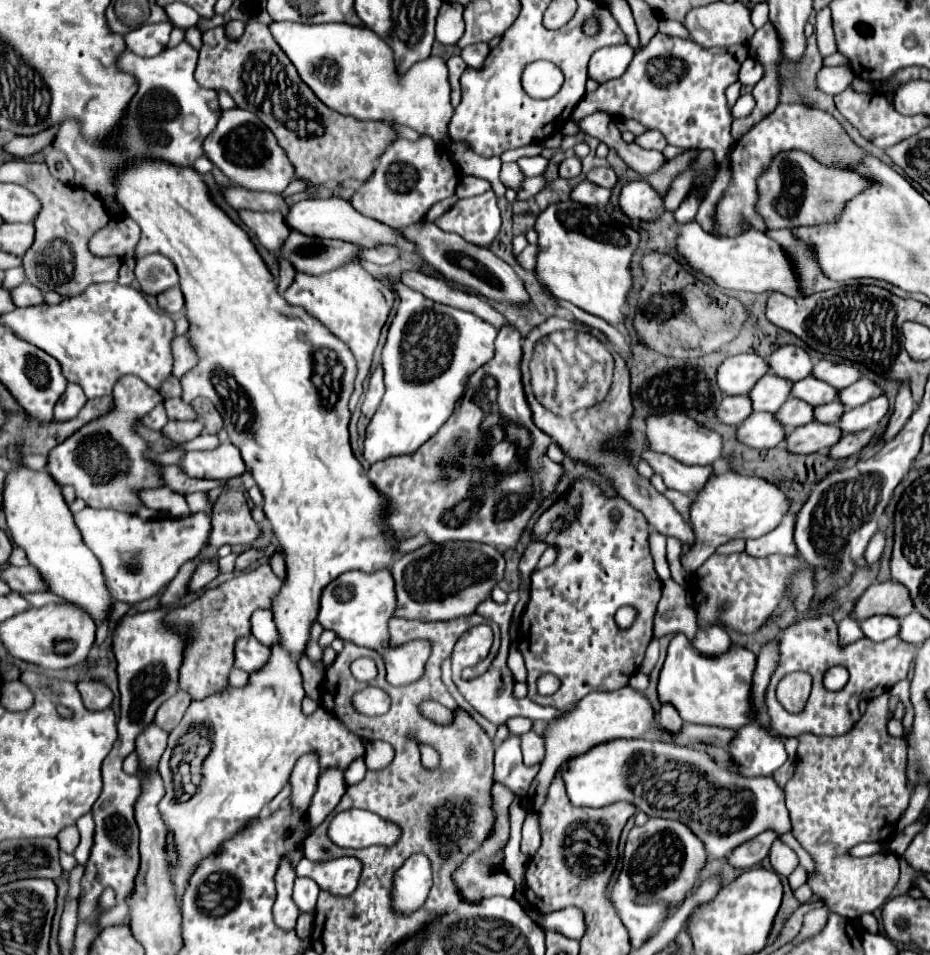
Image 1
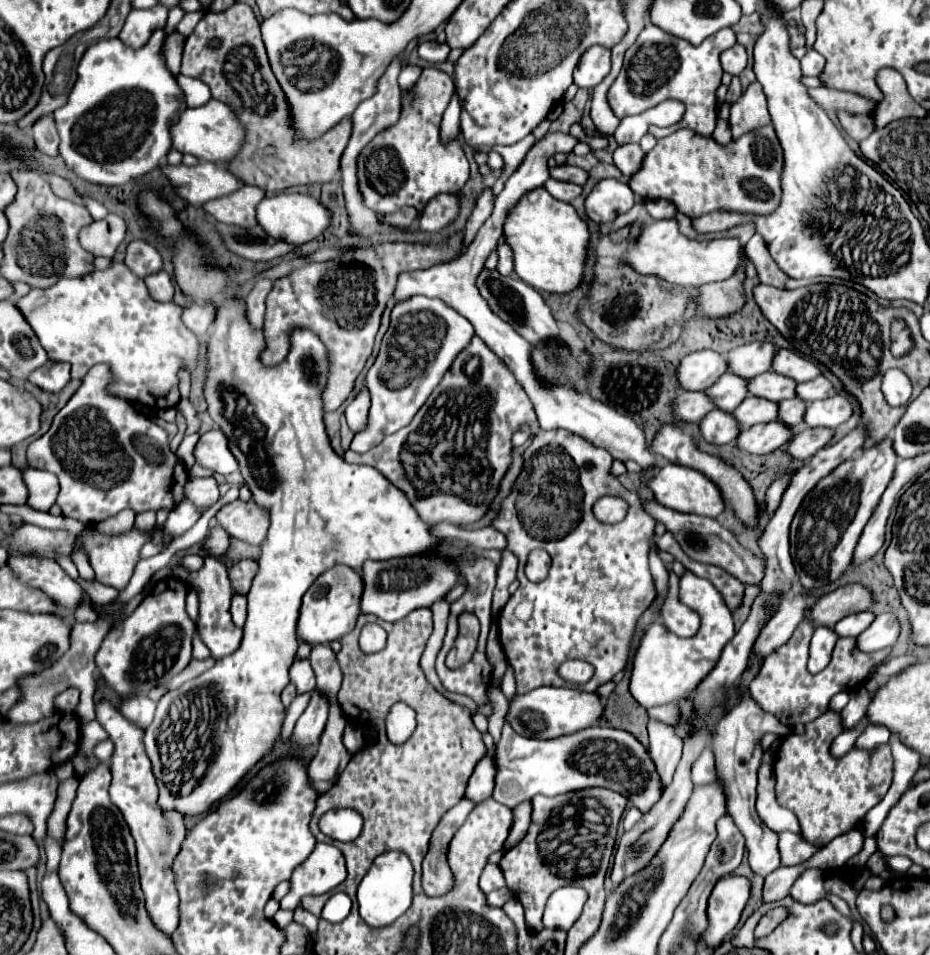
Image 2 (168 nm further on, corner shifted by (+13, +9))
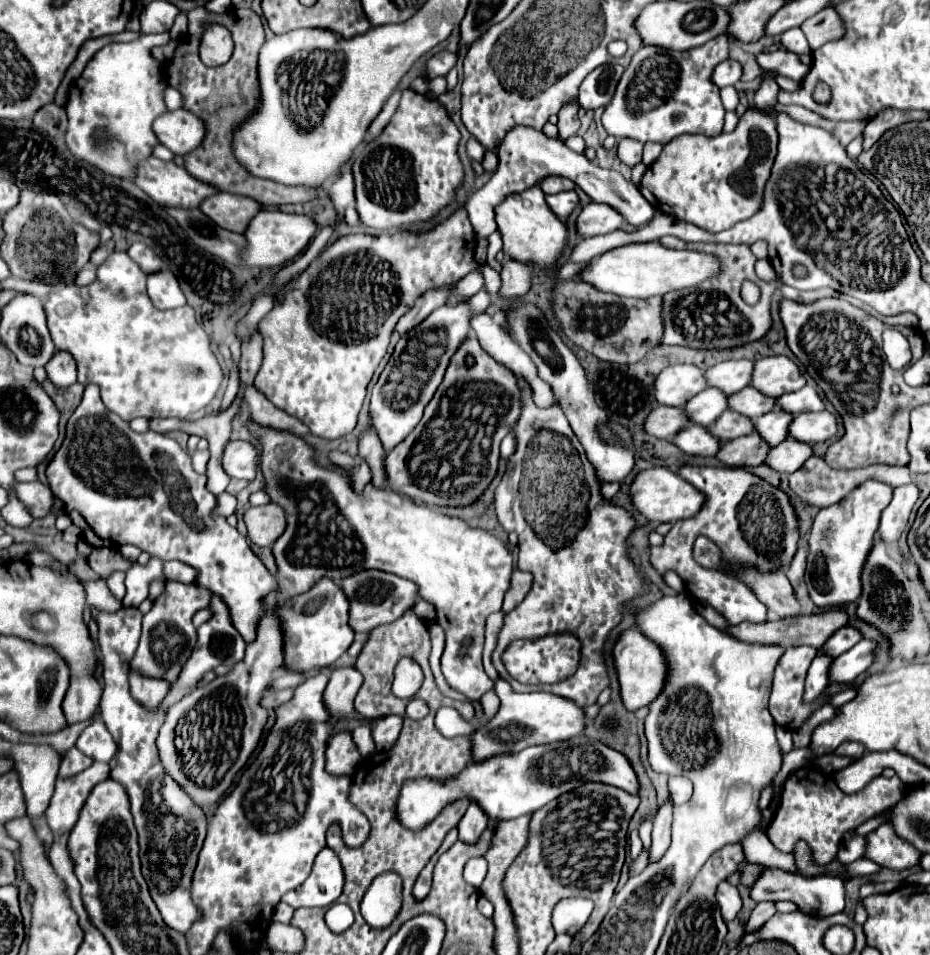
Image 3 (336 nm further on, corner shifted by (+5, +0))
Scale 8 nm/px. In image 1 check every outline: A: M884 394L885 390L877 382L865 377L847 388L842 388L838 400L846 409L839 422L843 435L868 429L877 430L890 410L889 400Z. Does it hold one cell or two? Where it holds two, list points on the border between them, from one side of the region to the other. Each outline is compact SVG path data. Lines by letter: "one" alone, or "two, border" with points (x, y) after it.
A: two, border (883, 396), (879, 395), (868, 399), (864, 403), (846, 411)

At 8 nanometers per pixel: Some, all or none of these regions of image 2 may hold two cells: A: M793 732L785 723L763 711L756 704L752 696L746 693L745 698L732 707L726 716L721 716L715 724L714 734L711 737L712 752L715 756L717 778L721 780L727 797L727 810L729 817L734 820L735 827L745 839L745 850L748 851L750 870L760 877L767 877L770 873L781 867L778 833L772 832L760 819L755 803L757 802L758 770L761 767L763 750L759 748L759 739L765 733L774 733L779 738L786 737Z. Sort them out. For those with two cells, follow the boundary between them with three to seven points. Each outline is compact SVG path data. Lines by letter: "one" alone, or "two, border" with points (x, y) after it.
A: one

